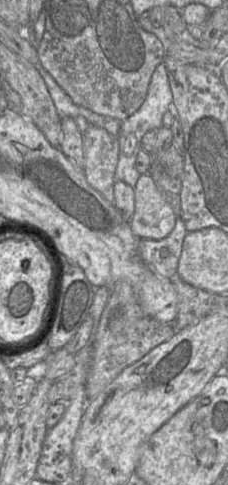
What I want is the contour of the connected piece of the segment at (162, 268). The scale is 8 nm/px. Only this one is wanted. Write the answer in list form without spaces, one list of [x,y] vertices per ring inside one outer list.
[[[181,217],[176,218],[173,231],[164,239],[139,239],[138,254],[156,275],[170,279],[177,274],[182,246],[187,230]]]

